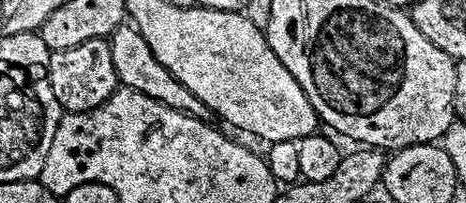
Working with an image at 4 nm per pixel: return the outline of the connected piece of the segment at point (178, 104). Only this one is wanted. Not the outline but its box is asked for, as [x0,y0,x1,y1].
[109,22,213,120]

